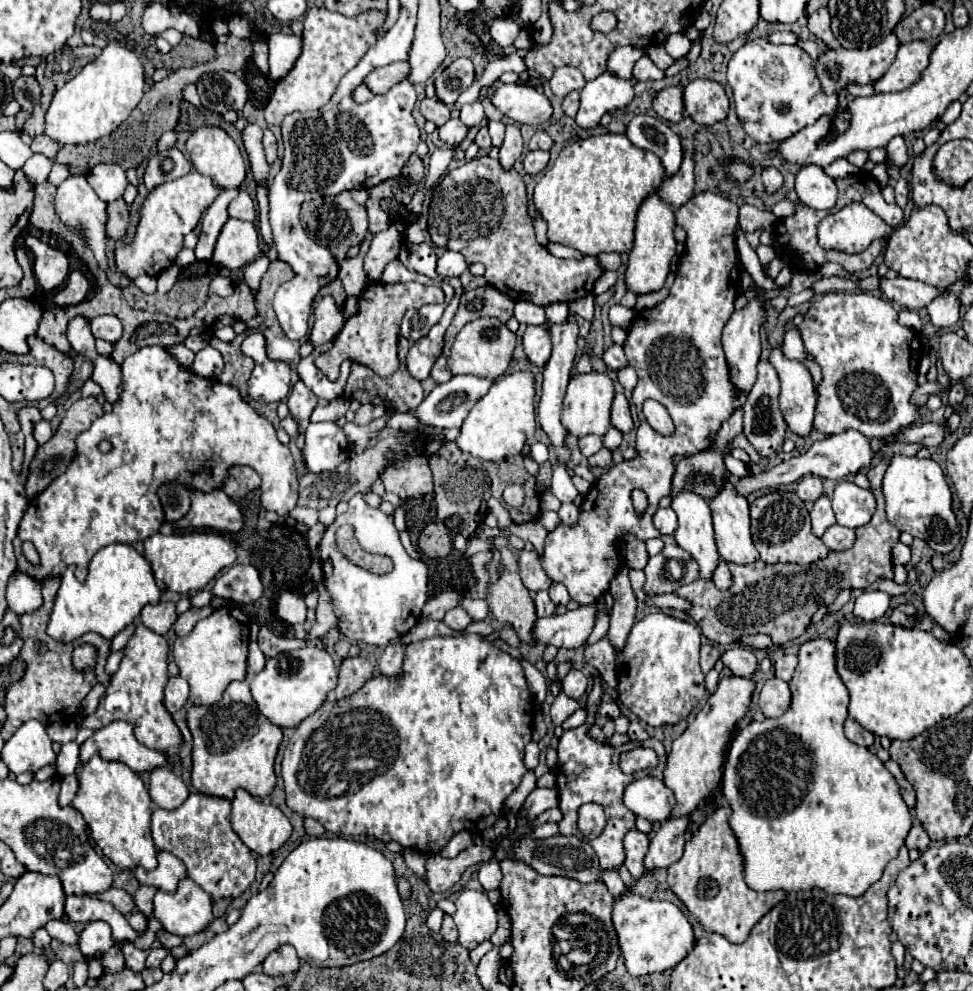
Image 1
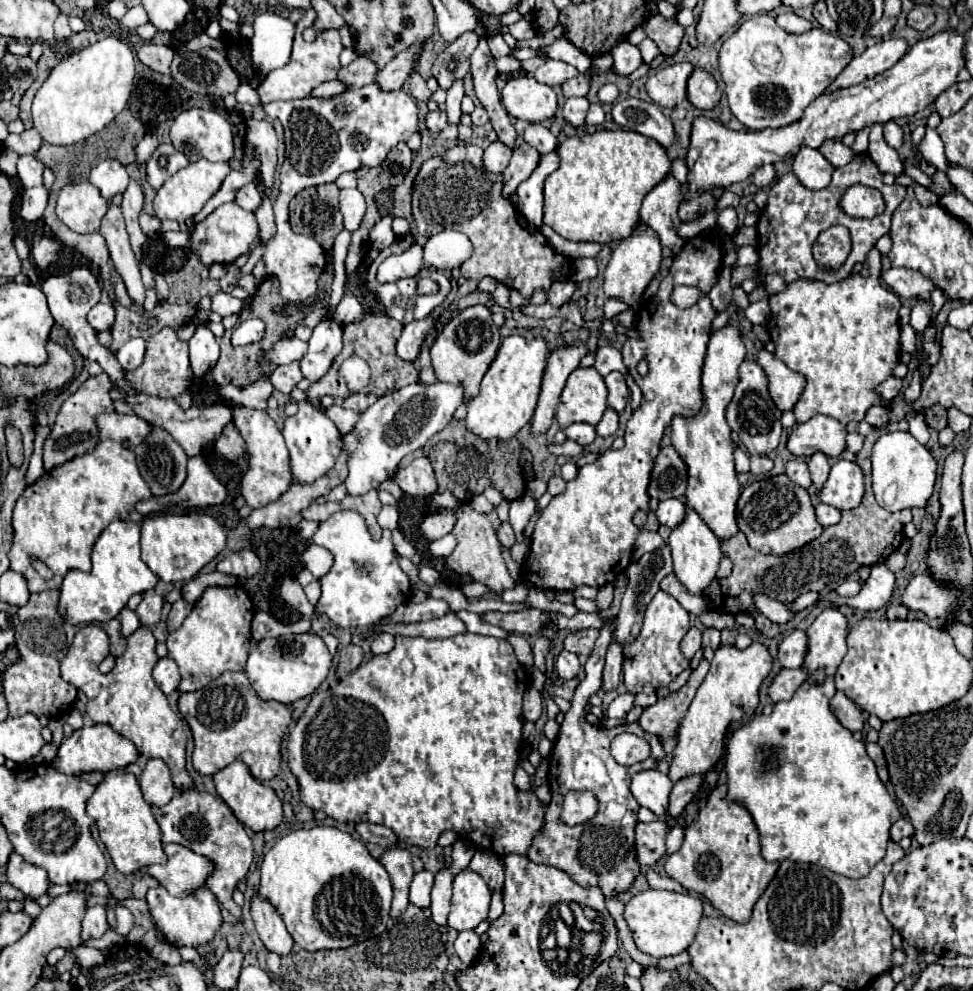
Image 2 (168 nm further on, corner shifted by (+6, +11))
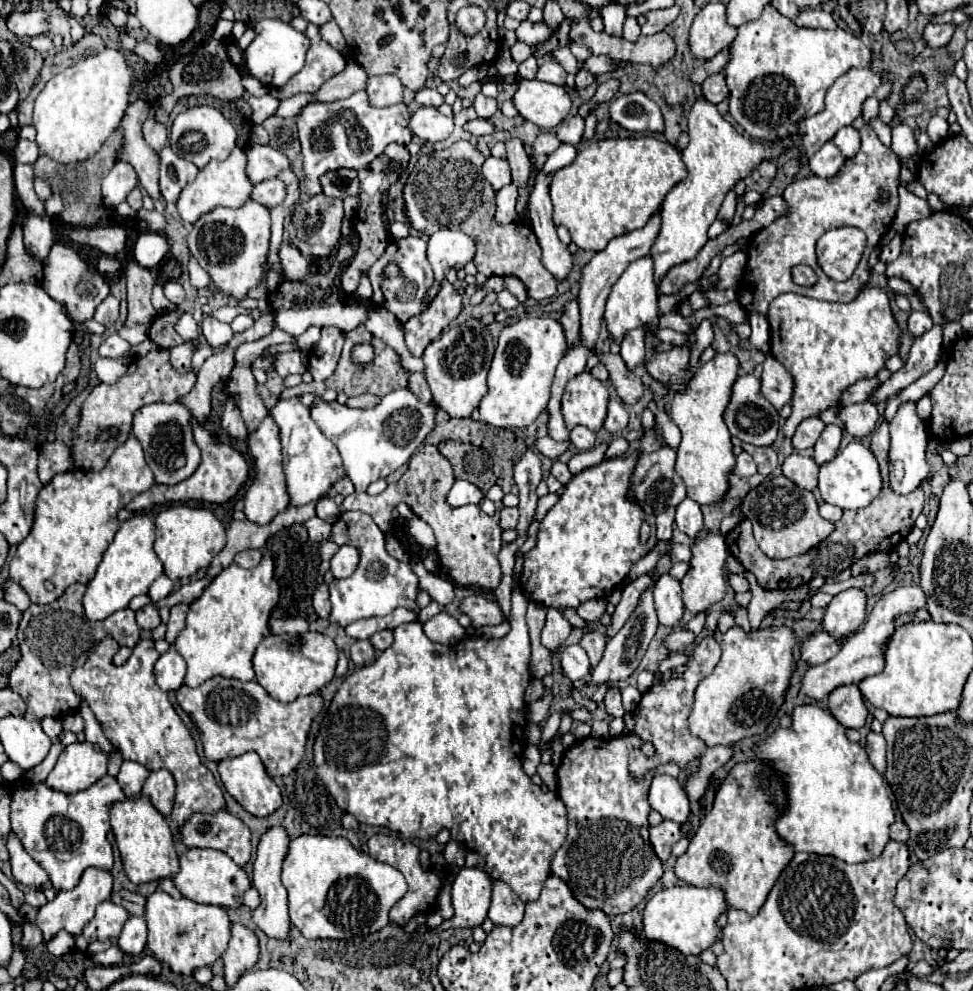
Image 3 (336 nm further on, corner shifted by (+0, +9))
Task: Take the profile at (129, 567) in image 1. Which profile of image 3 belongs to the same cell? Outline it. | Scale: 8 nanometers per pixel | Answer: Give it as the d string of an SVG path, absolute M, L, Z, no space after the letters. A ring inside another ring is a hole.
M132 515L128 521L120 525L120 529L114 535L114 541L108 545L102 557L96 575L86 585L86 593L82 597L86 619L102 621L112 613L126 609L136 595L144 595L148 587L164 573L162 563L152 549L152 543L154 543L154 521L148 515Z

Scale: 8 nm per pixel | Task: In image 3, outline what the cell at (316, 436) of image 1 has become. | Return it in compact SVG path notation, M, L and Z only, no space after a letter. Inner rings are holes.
M298 397L280 399L276 407L270 411L272 419L280 427L282 439L282 455L284 455L284 473L288 483L288 495L292 505L306 505L328 491L340 477L344 477L342 459L336 445L320 431L316 421L310 415L310 407L306 407Z

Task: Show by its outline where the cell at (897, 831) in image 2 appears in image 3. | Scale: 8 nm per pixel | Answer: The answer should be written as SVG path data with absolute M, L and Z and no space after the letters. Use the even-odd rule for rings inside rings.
M896 821L896 823L890 827L890 839L900 841L900 843L906 843L908 837L910 837L910 829L906 827L904 821Z

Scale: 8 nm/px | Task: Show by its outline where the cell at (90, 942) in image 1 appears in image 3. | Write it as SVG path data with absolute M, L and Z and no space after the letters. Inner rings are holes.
M104 901L104 905L100 905L96 909L96 915L94 919L84 927L82 935L88 939L88 941L106 941L110 937L118 937L120 931L122 931L122 925L124 921L128 919L128 911L122 907L122 905L116 905L112 901Z

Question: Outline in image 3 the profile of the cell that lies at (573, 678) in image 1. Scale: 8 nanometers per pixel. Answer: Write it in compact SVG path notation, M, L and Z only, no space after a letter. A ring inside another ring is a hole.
M570 645L562 651L562 669L570 681L580 681L590 673L590 661L580 645Z

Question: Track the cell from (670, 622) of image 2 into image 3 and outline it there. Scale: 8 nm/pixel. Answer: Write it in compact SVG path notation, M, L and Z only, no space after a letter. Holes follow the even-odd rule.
M668 573L660 575L654 587L654 605L658 611L658 621L662 627L676 627L684 615L680 581L672 579Z

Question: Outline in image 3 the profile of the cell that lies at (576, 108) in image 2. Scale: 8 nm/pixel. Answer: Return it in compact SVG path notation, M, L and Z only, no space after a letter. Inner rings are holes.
M578 113L572 115L572 117L566 117L560 125L558 125L558 131L556 131L558 139L562 139L564 143L578 143L584 135L584 117L580 117Z

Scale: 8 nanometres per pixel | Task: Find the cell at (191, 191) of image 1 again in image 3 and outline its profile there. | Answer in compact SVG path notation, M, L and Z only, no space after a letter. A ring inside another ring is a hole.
M236 147L226 161L210 161L204 169L200 169L196 179L182 189L176 201L176 209L182 221L196 223L202 213L214 207L240 207L242 203L246 203L250 199L252 185L244 175L244 167L246 167L246 153L240 147Z

